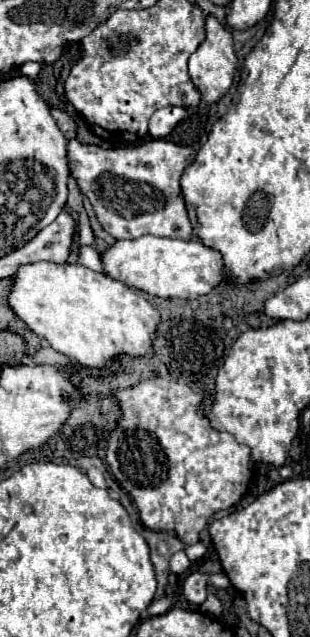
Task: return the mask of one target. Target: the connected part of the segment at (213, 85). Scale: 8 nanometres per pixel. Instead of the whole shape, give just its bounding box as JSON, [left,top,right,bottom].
[189,16,237,110]

